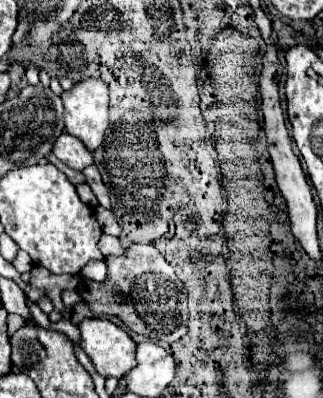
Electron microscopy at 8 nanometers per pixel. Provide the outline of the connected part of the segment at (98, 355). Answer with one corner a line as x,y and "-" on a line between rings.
91,318
79,324
81,348
91,358
99,374
121,378
137,364
135,348
137,344
129,334
107,318

